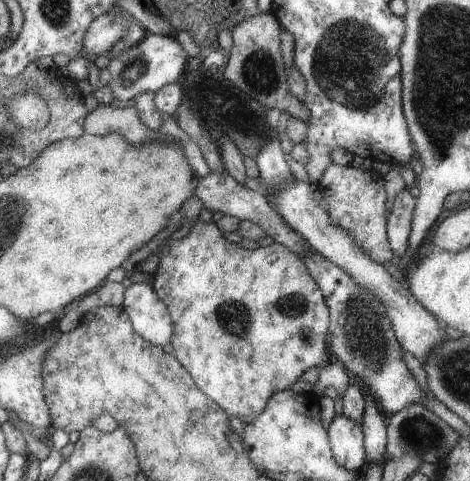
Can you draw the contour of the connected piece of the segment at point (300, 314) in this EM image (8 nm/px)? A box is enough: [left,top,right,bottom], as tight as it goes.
[153,220,332,424]

